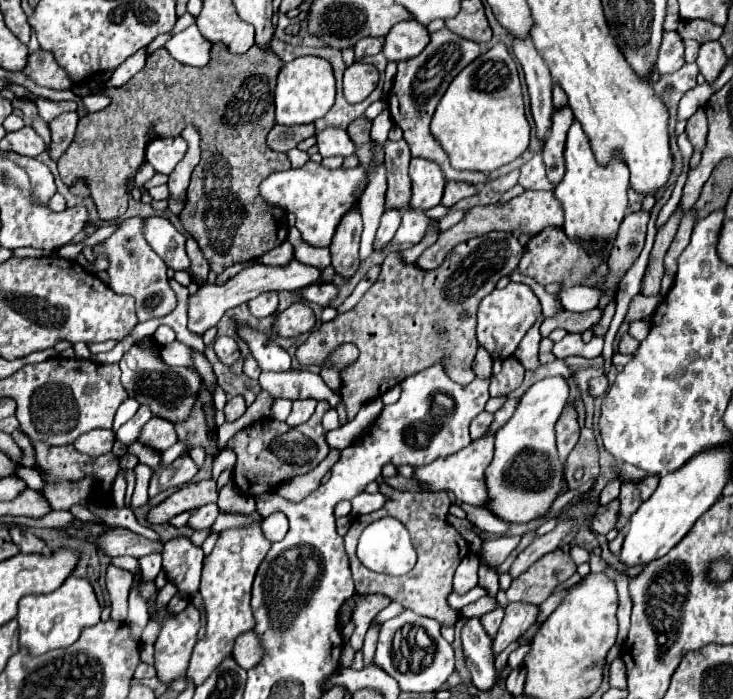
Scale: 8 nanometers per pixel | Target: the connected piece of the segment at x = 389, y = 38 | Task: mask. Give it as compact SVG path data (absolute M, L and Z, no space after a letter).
M417 20L399 22L385 36L383 54L389 62L409 60L421 54L427 42L429 42L429 32L425 26L417 24Z

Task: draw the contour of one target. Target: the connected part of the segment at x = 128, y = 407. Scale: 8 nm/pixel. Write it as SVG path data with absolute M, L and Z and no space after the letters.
M127 398L127 400L121 404L121 408L117 410L117 416L115 416L112 430L117 430L121 424L125 424L125 420L129 420L129 418L137 412L137 408L139 408L139 402L137 402L135 398Z

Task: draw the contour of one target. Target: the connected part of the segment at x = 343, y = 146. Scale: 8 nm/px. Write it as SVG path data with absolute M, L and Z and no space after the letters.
M327 128L325 132L317 134L317 148L321 156L349 158L355 152L355 144L351 142L349 134L341 128Z

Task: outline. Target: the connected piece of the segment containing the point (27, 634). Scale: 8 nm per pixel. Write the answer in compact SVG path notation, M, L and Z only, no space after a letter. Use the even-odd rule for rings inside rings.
M69 576L51 594L31 594L19 602L19 648L29 650L31 656L41 656L57 648L71 646L83 632L83 628L95 626L101 616L101 606L91 584L85 578Z

